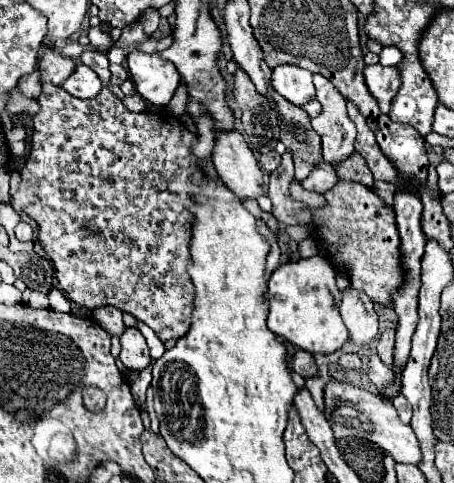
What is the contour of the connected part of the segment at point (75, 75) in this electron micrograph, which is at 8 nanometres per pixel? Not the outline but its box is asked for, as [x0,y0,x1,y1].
[62,64,102,98]

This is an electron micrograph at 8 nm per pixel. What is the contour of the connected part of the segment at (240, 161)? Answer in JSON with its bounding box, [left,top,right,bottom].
[212,130,262,198]

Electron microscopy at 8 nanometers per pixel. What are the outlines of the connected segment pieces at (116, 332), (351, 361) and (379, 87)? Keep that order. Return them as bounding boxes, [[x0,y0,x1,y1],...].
[[92,306,124,336],[338,354,362,370],[364,64,400,114]]

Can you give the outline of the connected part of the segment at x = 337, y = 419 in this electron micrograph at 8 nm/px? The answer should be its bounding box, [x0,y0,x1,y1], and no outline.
[324,380,422,464]

